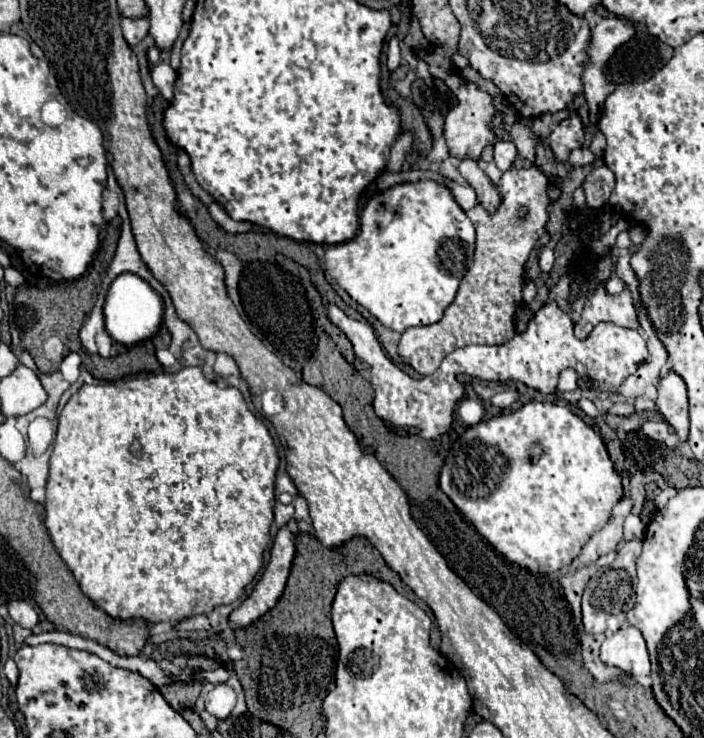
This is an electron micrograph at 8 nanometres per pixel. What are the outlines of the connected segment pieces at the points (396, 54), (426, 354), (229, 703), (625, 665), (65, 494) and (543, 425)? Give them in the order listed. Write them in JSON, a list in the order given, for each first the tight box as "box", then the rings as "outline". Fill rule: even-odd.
[{"box":[387,38,401,72],"outline":[[[391,38],[389,42],[389,52],[387,52],[387,68],[389,72],[395,72],[399,68],[401,62],[401,50],[399,50],[399,42],[397,38]]]},{"box":[399,166,549,374],"outline":[[[535,166],[523,170],[509,168],[497,184],[501,192],[501,206],[497,212],[491,214],[481,204],[467,210],[467,216],[477,230],[473,266],[463,276],[457,296],[443,318],[429,326],[405,330],[399,342],[401,358],[419,374],[433,374],[443,358],[459,346],[505,344],[515,336],[515,312],[523,302],[521,290],[525,284],[525,264],[549,222],[549,198],[545,186],[547,178]],[[523,208],[527,210],[525,214],[521,214]]]},{"box":[205,684,237,720],"outline":[[[215,684],[215,688],[209,690],[205,696],[205,710],[215,718],[223,720],[231,714],[235,702],[237,702],[237,694],[229,684]]]},{"box":[601,626,651,676],"outline":[[[623,626],[607,636],[601,646],[601,660],[633,676],[651,676],[651,660],[639,628]]]},{"box":[45,368,279,622],"outline":[[[183,368],[179,372],[161,372],[137,376],[107,384],[83,384],[67,402],[59,416],[57,438],[49,464],[45,526],[51,540],[65,560],[81,590],[113,618],[145,618],[147,622],[185,620],[195,614],[207,614],[215,606],[231,604],[243,594],[245,586],[263,566],[263,552],[269,544],[269,528],[275,506],[275,474],[279,468],[279,450],[267,426],[249,410],[243,394],[233,386],[219,386],[203,376],[201,368]]]},{"box":[439,402,623,574],"outline":[[[529,402],[519,410],[471,426],[451,446],[441,468],[439,486],[499,554],[541,574],[569,566],[593,532],[605,526],[611,508],[623,498],[621,476],[601,436],[569,408],[551,402]]]}]

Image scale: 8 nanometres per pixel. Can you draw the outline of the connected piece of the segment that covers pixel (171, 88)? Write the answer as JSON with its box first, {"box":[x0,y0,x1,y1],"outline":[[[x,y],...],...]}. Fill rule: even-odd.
{"box":[153,62,177,102],"outline":[[[159,62],[153,68],[153,84],[167,102],[171,102],[175,96],[175,80],[177,80],[177,72],[169,66],[169,62]]]}

